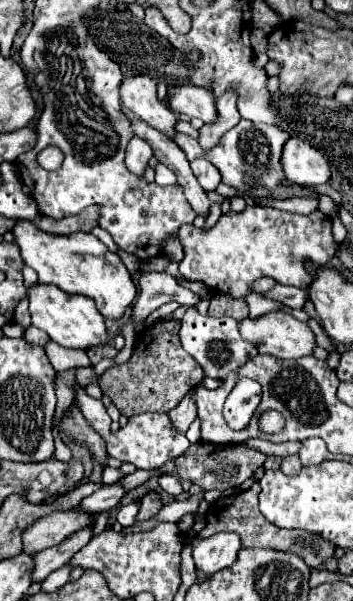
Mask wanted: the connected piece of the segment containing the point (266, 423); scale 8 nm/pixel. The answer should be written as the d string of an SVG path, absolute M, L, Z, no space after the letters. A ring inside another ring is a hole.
M271 410L271 412L267 412L267 414L261 416L261 426L263 426L263 430L267 430L267 432L279 432L279 430L283 428L283 420L279 418L279 414L275 414L275 412Z

